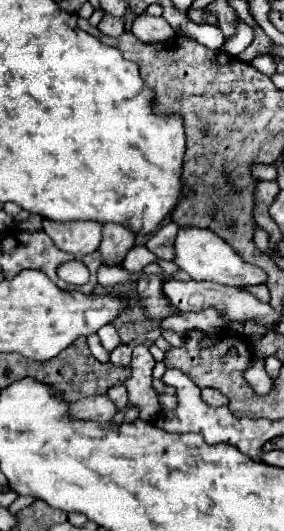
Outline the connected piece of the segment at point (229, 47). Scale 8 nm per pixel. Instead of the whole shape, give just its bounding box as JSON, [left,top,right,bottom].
[222,18,254,56]

